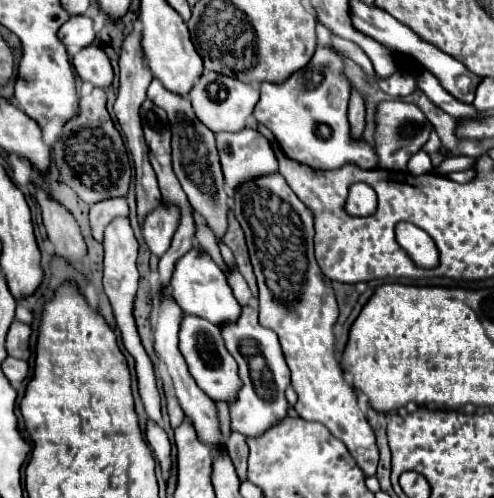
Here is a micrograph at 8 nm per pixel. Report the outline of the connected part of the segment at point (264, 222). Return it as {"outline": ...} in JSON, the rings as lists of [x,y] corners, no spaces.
{"outline":[[[280,173],[264,175],[262,179],[244,183],[234,195],[234,215],[246,233],[246,243],[250,251],[250,259],[254,265],[254,275],[258,277],[260,287],[260,325],[272,329],[282,345],[286,363],[292,371],[292,387],[298,393],[298,403],[294,409],[302,419],[318,421],[326,425],[332,435],[336,435],[356,459],[366,477],[376,473],[378,465],[378,447],[376,437],[366,421],[364,413],[358,407],[358,399],[354,389],[344,381],[344,373],[340,361],[334,355],[334,323],[338,321],[340,309],[336,303],[336,295],[332,289],[332,281],[320,271],[314,259],[314,215],[312,211],[294,195],[288,183]]]}

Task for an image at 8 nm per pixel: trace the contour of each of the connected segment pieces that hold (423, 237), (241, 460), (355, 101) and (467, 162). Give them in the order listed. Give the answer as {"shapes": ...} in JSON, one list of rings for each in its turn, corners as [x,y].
{"shapes":[[[[398,223],[396,225],[396,241],[408,253],[412,261],[419,267],[436,267],[438,251],[434,241],[426,231],[416,227],[414,223]]],[[[232,433],[230,439],[226,441],[228,447],[228,455],[236,467],[236,473],[240,477],[240,481],[246,481],[246,459],[248,459],[248,443],[246,443],[246,435],[242,433]]],[[[352,87],[352,99],[350,99],[350,105],[348,105],[348,119],[350,119],[352,137],[356,137],[356,139],[360,139],[362,133],[364,133],[364,115],[366,115],[364,99],[360,97],[358,89]]],[[[448,157],[442,161],[434,171],[440,175],[446,175],[448,171],[460,171],[460,169],[470,169],[474,165],[474,157]]]]}

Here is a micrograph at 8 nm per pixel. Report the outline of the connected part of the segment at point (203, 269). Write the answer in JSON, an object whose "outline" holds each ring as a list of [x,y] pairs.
{"outline":[[[190,249],[176,263],[172,297],[186,315],[202,317],[218,327],[224,325],[226,321],[236,323],[240,319],[240,313],[242,313],[242,307],[236,303],[236,297],[232,295],[232,289],[226,281],[226,275],[220,271],[220,267],[212,259],[206,259],[206,255],[198,255],[198,251],[194,251],[194,249]]]}

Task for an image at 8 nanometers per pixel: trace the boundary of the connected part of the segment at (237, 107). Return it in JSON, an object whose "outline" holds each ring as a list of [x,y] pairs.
{"outline":[[[222,77],[222,81],[208,81],[208,79],[200,79],[198,87],[194,87],[194,91],[190,91],[190,101],[194,107],[196,117],[212,131],[212,133],[220,133],[220,131],[242,131],[248,125],[248,117],[254,111],[254,105],[258,103],[258,89],[254,89],[252,85],[246,83],[238,83],[238,79],[230,79],[230,77]]]}

